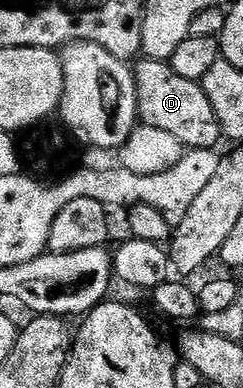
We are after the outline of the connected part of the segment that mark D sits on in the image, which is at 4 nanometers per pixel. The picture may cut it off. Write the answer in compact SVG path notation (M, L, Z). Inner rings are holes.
M144 57L133 66L135 95L139 101L139 122L175 136L185 148L210 150L221 142L219 121L202 85L173 72L170 61Z

